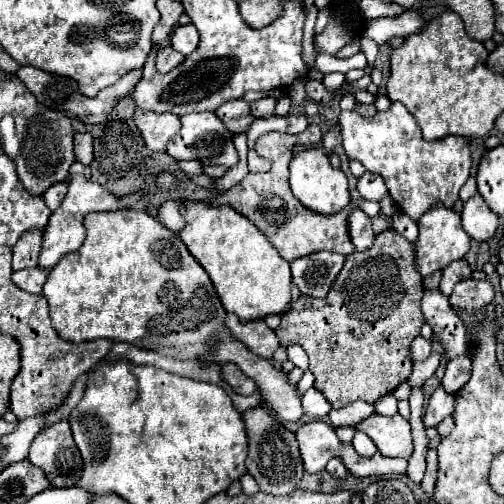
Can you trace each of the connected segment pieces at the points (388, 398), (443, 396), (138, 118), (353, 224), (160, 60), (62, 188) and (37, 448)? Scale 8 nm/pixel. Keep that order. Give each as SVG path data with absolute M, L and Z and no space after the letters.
M388 393L388 395L380 397L380 399L374 403L374 407L376 407L376 413L394 415L394 413L396 413L396 397L394 397L392 393Z
M438 387L432 397L428 399L428 407L426 407L426 415L424 415L424 427L436 427L444 417L450 417L454 411L456 399L454 395L446 393L442 387Z
M134 111L134 123L152 151L166 151L168 141L180 131L180 117L154 111Z
M354 209L350 213L348 231L350 231L350 237L352 237L356 251L366 251L376 237L372 231L372 219L362 209Z
M170 45L162 47L156 55L156 69L158 73L168 73L172 71L176 65L180 65L184 61L184 55L180 55L178 51L174 51Z
M56 183L48 189L48 193L44 193L44 203L48 205L50 211L56 211L60 207L60 203L66 195L66 187L68 187L68 183Z
M66 419L46 427L30 445L30 463L40 467L52 487L74 487L80 481L84 463L72 439Z

